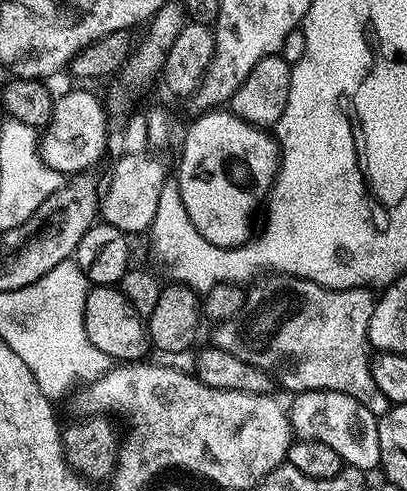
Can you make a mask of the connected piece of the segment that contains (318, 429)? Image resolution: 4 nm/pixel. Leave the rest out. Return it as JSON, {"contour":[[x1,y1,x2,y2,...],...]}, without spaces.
{"contour":[[301,391,292,399,295,400,289,403,291,429,298,438,321,441,337,449,344,464,356,467,358,471,367,473,370,467,379,467,379,420,376,415,369,413,369,409,365,409,365,405,336,391]]}

